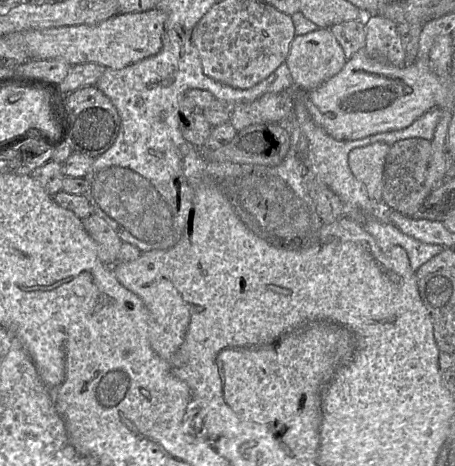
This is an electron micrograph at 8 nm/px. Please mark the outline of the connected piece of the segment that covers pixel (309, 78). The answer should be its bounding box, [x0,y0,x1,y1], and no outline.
[285,29,346,92]

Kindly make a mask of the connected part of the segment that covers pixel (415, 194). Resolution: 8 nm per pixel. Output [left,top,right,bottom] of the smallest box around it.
[382,138,432,217]

